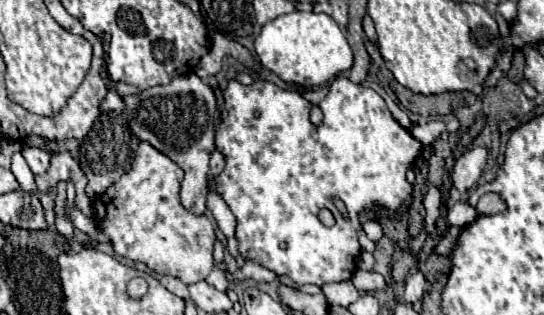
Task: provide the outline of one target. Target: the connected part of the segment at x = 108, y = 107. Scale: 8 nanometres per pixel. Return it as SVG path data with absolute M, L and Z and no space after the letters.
M114 88L110 89L104 97L104 101L100 103L100 111L102 113L120 113L124 109L122 97L116 92Z

